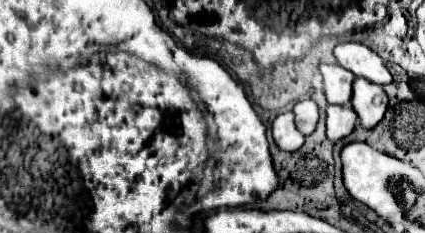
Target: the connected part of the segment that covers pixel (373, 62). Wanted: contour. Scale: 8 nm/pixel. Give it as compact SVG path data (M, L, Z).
M340 43L334 49L338 65L352 71L356 77L364 77L376 85L386 85L392 75L380 55L362 43Z

